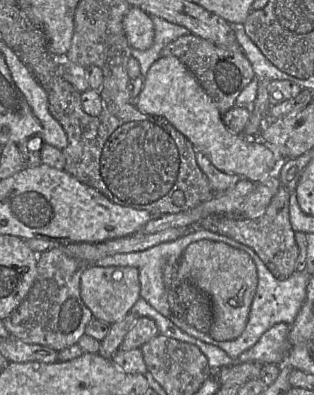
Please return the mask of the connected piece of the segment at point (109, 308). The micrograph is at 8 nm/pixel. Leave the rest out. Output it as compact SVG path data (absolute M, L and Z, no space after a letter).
M90 265L81 275L80 295L94 319L108 324L123 320L140 297L139 270L131 266L99 267Z

